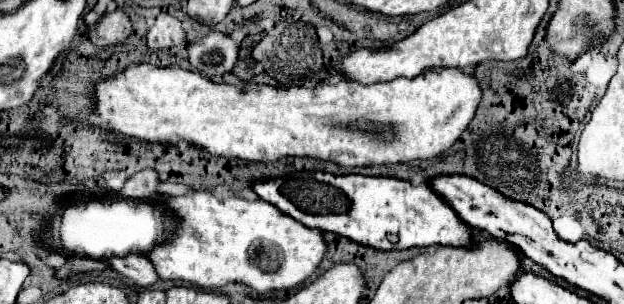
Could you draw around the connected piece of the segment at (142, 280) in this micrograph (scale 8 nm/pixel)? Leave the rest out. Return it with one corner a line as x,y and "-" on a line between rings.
129,254
125,258
109,258
109,264
111,268
121,272
125,278
135,282
137,286
147,288
159,282
157,272
153,270
153,262
149,262
149,258
145,258
143,254

